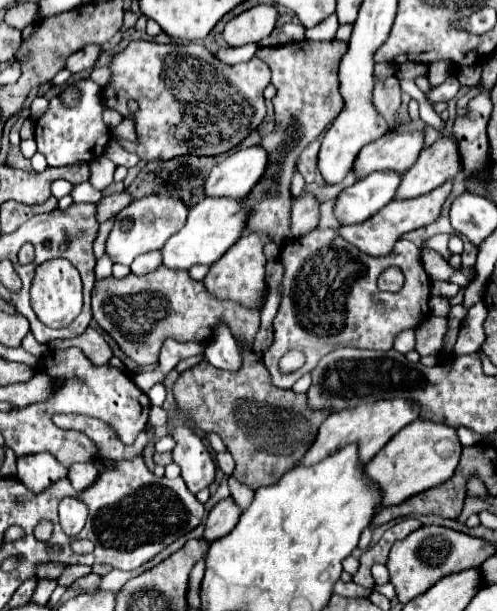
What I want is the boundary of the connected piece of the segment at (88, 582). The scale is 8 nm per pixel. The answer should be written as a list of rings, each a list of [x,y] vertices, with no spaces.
[[[91,573],[91,575],[83,577],[83,579],[79,579],[79,581],[75,583],[75,587],[85,589],[85,593],[93,593],[93,591],[97,591],[97,589],[99,589],[99,585],[101,585],[101,577],[99,577],[99,575],[95,575],[95,573]]]

